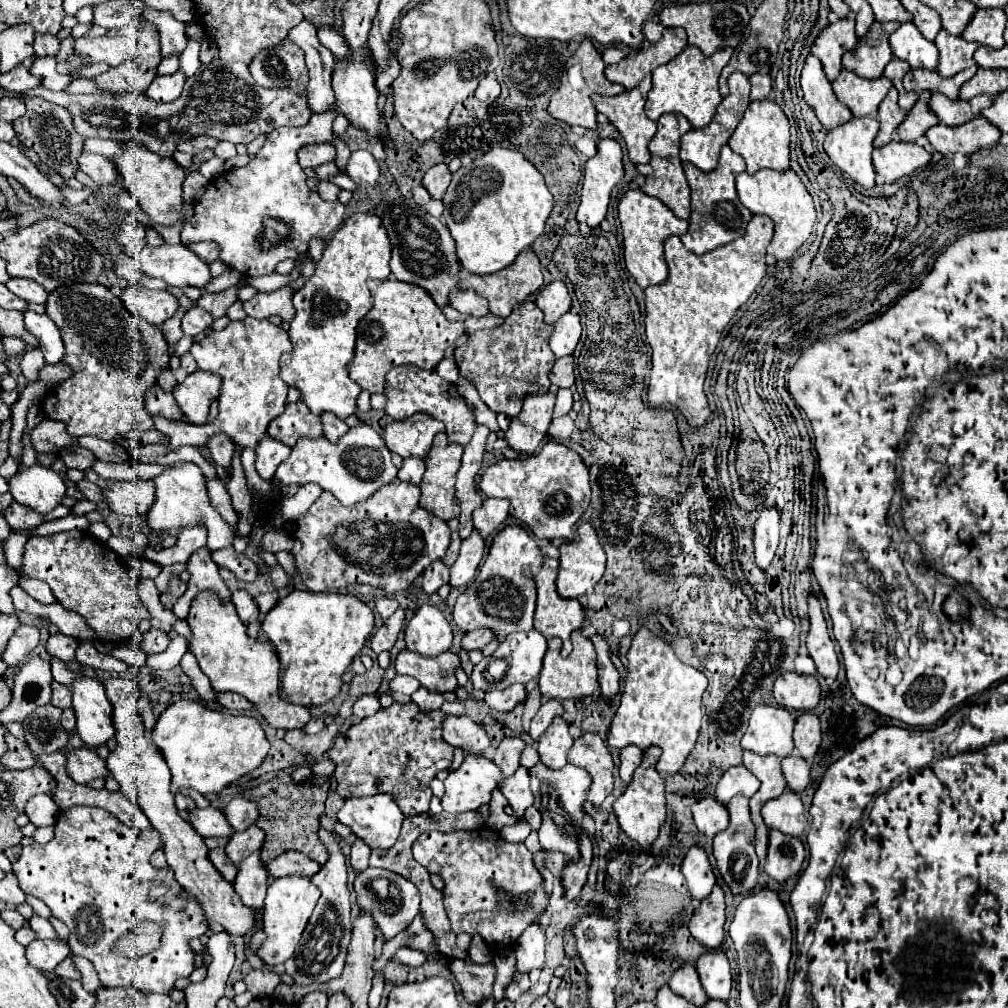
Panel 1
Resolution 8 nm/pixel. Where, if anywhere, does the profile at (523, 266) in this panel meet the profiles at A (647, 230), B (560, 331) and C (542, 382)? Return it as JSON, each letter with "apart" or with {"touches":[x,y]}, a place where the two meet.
{"A":"apart","B":"apart","C":{"touches":[512,310]}}

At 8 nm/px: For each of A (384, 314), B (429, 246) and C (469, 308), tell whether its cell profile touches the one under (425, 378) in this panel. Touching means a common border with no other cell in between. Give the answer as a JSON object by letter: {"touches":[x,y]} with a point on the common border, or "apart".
{"A":{"touches":[404,365]},"B":"apart","C":"apart"}

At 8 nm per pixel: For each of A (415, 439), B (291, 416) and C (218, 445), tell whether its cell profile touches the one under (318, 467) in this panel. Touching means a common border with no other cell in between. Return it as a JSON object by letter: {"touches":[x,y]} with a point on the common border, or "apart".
{"A":{"touches":[385,444]},"B":{"touches":[306,437]},"C":"apart"}

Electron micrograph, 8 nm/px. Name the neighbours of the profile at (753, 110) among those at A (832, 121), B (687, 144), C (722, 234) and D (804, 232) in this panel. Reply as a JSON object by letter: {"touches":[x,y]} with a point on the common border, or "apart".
{"A":"apart","B":{"touches":[738,122]},"C":{"touches":[738,154]},"D":{"touches":[767,168]}}

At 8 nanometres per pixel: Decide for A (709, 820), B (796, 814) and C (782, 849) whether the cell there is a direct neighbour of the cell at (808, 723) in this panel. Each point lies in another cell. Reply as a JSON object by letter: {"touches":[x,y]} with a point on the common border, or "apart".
{"A":"apart","B":"apart","C":"apart"}

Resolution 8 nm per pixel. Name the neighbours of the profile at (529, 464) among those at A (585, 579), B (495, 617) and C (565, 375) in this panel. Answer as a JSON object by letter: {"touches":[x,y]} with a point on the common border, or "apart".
{"A":{"touches":[573,537]},"B":{"touches":[529,532]},"C":"apart"}

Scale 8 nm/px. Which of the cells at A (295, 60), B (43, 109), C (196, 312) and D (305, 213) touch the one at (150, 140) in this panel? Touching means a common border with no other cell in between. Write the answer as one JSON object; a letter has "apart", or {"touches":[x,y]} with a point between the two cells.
{"A":{"touches":[273,88]},"B":{"touches":[69,112]},"C":"apart","D":{"touches":[292,125]}}

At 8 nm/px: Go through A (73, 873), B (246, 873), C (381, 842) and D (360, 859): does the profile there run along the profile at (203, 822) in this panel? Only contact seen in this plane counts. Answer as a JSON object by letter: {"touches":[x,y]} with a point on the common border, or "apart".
{"A":"apart","B":"apart","C":"apart","D":"apart"}

